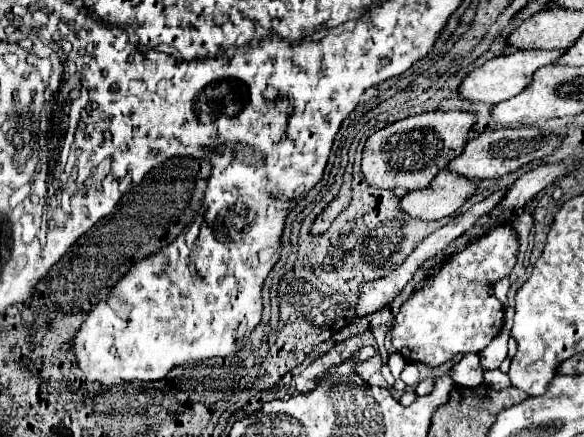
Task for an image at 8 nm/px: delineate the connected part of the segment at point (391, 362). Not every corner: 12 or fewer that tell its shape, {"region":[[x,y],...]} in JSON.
{"region":[[400,353],[390,354],[387,365],[400,378],[407,361]]}

